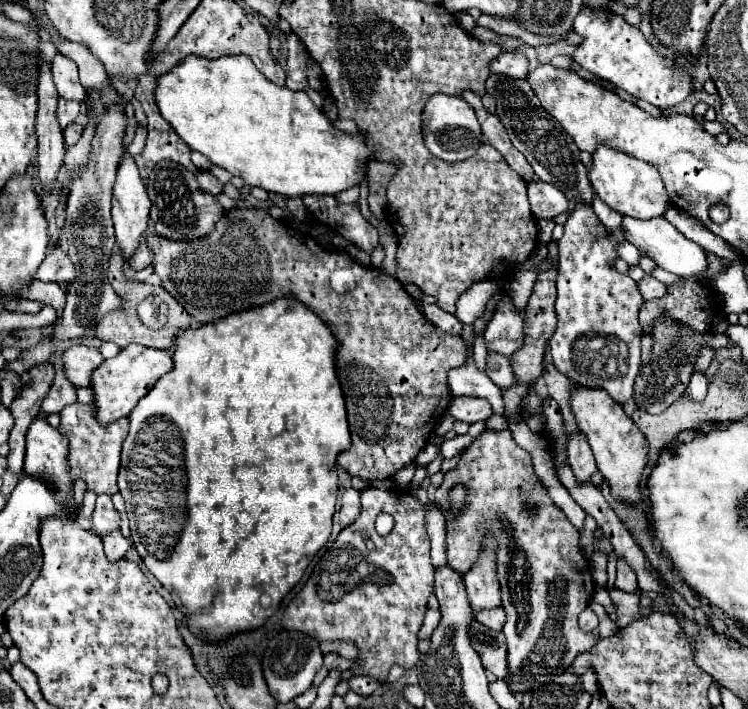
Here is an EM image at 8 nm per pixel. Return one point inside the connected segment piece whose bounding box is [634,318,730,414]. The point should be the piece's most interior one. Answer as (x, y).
(668, 354)

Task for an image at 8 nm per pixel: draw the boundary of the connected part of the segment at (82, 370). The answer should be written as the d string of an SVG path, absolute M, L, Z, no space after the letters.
M74 344L64 352L62 360L64 360L66 376L74 386L90 386L90 372L94 372L94 368L102 364L104 356L94 346Z

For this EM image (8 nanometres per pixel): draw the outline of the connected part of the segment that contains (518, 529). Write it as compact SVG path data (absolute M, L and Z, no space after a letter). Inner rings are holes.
M510 430L482 432L478 440L474 440L462 454L458 466L444 474L444 482L434 496L436 504L446 516L446 556L450 560L450 566L458 574L466 574L470 564L478 560L480 542L486 530L492 530L498 542L496 562L498 562L498 578L502 584L502 608L506 610L506 624L502 632L506 634L508 642L508 666L510 666L510 676L506 678L506 682L510 682L510 686L514 686L516 692L538 690L554 676L568 670L568 666L572 666L578 654L594 648L598 640L596 634L592 632L588 634L578 628L578 614L588 606L590 596L596 588L588 560L582 556L578 546L580 532L570 524L566 514L550 500L546 488L534 474L530 454L514 442ZM458 484L466 486L470 494L466 498L464 510L452 518L446 516L446 508L450 508L448 492Z

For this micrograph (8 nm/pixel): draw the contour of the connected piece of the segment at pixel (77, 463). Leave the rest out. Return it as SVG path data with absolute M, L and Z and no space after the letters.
M68 404L66 408L62 408L60 412L60 426L58 430L70 440L70 474L72 478L84 478L88 490L96 492L96 494L116 494L118 492L118 484L116 484L116 476L118 476L118 468L120 468L120 450L122 450L122 442L128 434L130 422L128 418L120 418L114 424L98 424L98 420L94 420L94 404Z

